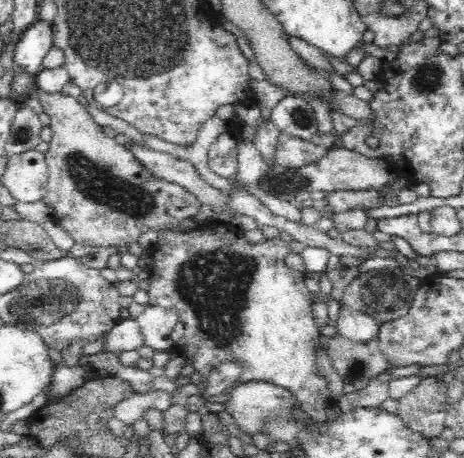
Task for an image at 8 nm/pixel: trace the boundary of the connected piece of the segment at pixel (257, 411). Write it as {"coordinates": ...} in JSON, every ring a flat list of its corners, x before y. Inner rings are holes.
{"coordinates":[[265,382,238,383,229,392,230,398,224,403,226,411,240,430,250,435,259,434,270,415,291,418,293,410,299,408,291,391]]}

